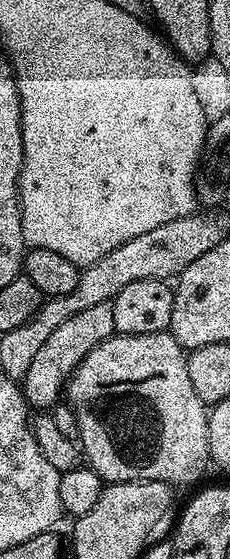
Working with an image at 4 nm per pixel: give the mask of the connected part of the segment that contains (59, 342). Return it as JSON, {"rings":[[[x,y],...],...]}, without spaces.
{"rings":[[[111,303],[93,305],[91,309],[82,309],[70,317],[70,321],[65,321],[63,325],[58,325],[54,333],[50,333],[50,338],[42,344],[42,349],[34,353],[34,361],[30,361],[30,369],[26,369],[22,380],[22,390],[24,400],[27,401],[29,408],[32,409],[51,409],[61,402],[65,394],[68,381],[71,379],[76,367],[85,357],[93,351],[102,341],[106,341],[111,335],[116,334],[114,329],[114,309]]]}

